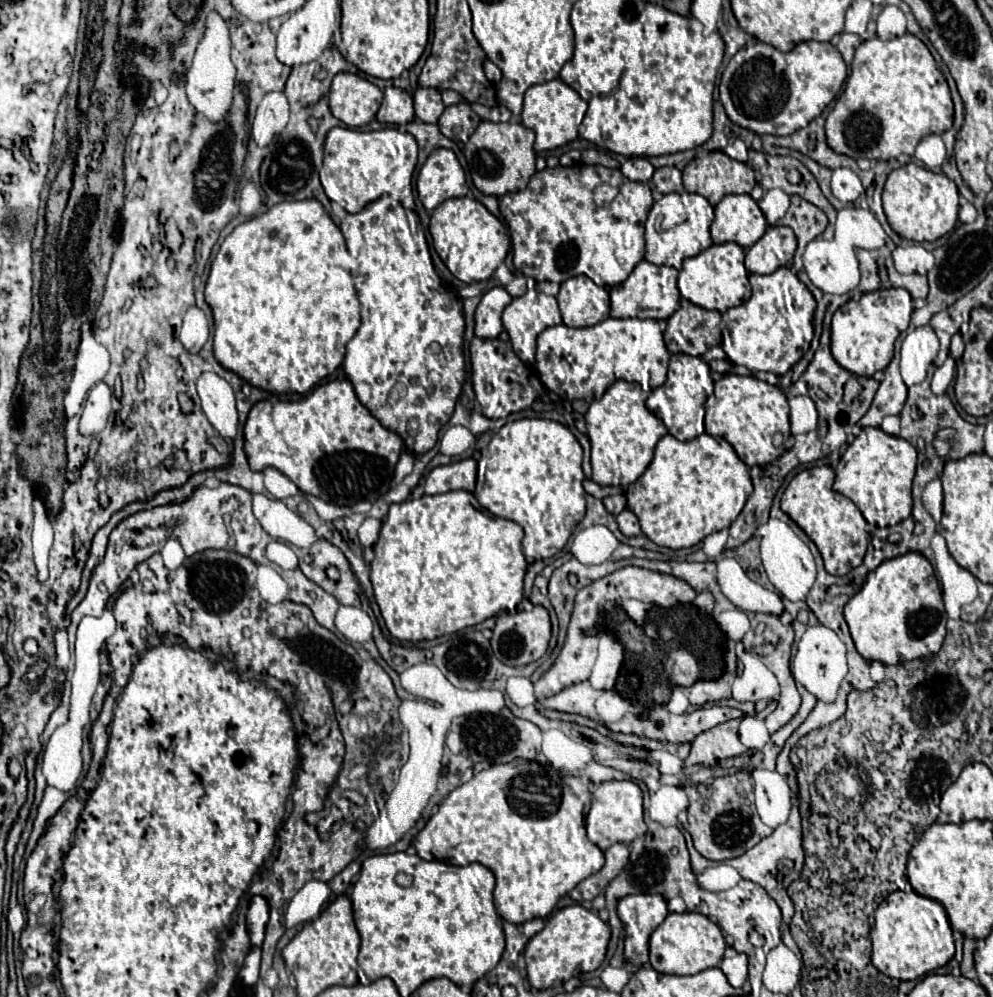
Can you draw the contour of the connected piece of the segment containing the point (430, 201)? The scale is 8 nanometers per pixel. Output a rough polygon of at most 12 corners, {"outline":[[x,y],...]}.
{"outline":[[438,148],[418,172],[418,198],[434,210],[468,194],[452,150]]}

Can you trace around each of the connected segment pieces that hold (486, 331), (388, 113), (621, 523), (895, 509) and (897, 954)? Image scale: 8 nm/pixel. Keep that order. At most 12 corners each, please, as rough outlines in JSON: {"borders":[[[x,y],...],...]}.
{"borders":[[[502,286],[484,292],[474,314],[474,334],[496,338],[512,296]],[[388,86],[376,118],[396,126],[414,120],[412,96]],[[632,510],[616,516],[618,528],[626,536],[638,536],[640,524]],[[862,428],[834,490],[870,530],[912,512],[916,448]],[[892,892],[870,932],[871,962],[916,980],[955,954],[940,902]]]}

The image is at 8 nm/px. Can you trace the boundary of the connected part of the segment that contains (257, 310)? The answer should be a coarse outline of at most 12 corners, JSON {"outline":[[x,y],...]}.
{"outline":[[314,198],[236,226],[204,290],[214,356],[306,394],[361,324]]}

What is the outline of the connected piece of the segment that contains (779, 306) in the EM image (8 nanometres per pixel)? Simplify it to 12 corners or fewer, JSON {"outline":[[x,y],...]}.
{"outline":[[790,268],[750,274],[722,348],[752,374],[808,352],[816,300]]}

